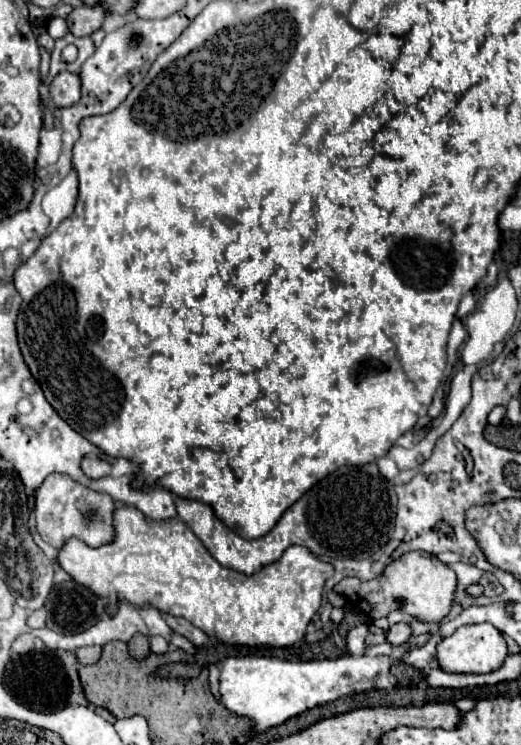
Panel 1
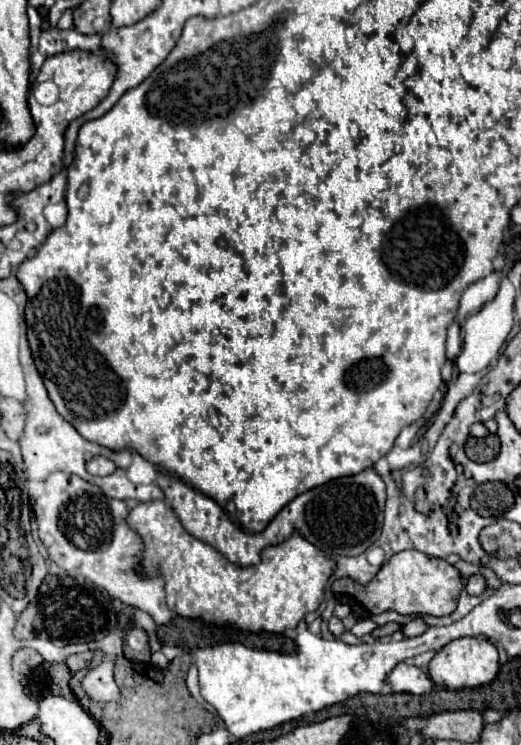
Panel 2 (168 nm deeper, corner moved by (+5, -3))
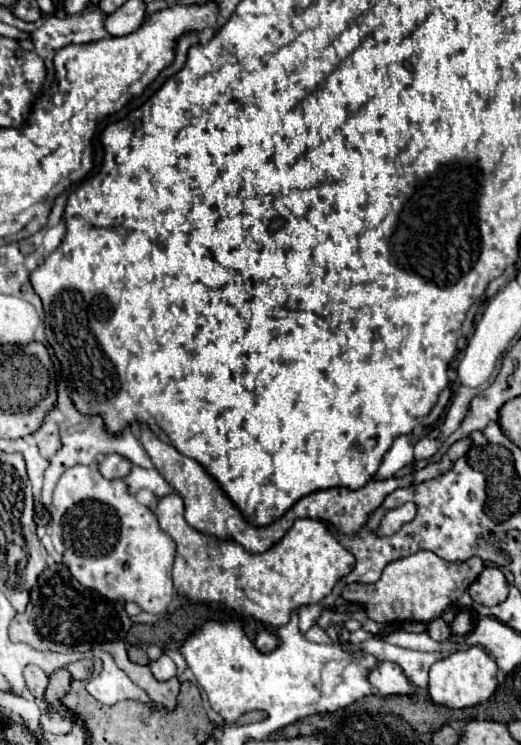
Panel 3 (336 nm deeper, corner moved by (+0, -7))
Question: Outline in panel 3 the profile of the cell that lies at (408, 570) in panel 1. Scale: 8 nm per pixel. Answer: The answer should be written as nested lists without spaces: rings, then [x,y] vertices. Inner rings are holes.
[[[417,552],[385,566],[383,576],[375,584],[347,584],[341,596],[349,602],[359,602],[367,616],[375,622],[429,622],[439,618],[453,602],[457,590],[467,590],[483,570],[481,558],[465,562],[445,562],[433,552]]]

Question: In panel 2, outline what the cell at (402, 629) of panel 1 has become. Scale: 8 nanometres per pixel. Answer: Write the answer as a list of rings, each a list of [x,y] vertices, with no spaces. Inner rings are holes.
[[[414,618],[414,620],[410,620],[408,624],[404,624],[404,628],[402,628],[402,632],[406,634],[406,636],[420,636],[420,634],[424,634],[428,630],[428,624],[422,620],[422,618]]]

